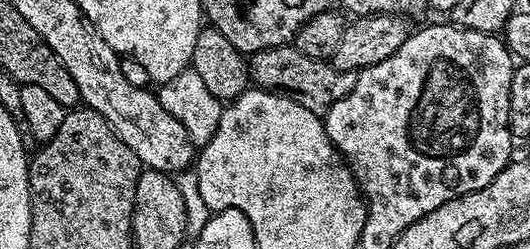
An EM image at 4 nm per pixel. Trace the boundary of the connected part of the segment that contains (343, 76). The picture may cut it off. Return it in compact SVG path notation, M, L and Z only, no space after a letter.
M292 44L263 49L259 53L252 54L251 77L260 88L289 97L318 115L324 114L325 110L332 107L335 102L347 96L351 87L355 87L357 82L357 73L344 73L329 61L311 59Z

